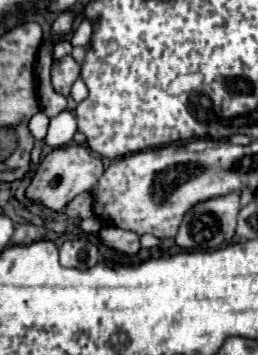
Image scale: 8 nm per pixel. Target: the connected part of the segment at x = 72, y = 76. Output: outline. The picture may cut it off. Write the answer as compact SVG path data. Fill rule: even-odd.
M66 54L60 60L52 62L52 88L62 94L62 96L70 96L70 88L76 82L76 78L80 76L80 64Z

